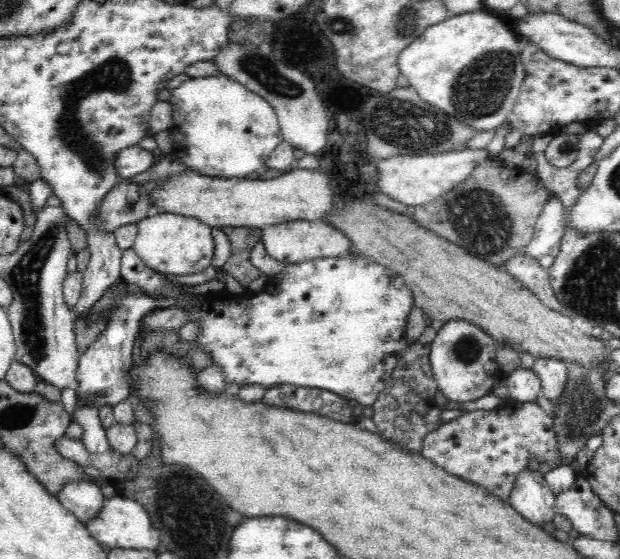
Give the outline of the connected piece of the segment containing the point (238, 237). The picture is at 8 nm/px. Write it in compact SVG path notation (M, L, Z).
M227 227L225 231L231 243L231 256L222 268L247 288L261 274L250 262L251 248L259 243L261 230L255 227Z

